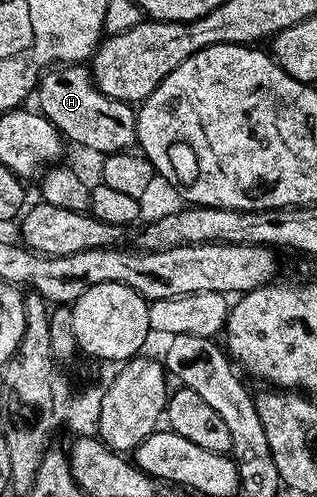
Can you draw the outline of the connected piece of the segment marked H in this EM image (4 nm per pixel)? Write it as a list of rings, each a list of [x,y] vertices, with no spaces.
[[[60,63],[43,70],[38,77],[39,93],[39,112],[69,142],[77,141],[99,155],[118,153],[136,145],[137,110],[129,102],[108,97],[101,89],[97,89],[87,64]]]

